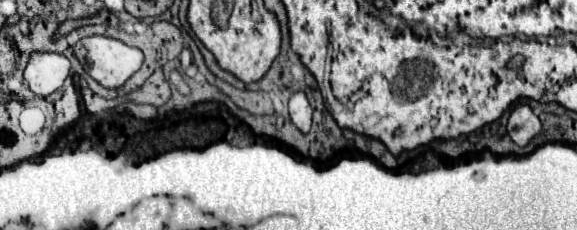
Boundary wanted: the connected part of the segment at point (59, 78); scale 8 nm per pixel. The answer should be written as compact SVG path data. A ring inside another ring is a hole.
M32 52L24 70L24 80L34 94L46 96L58 90L68 78L70 60L56 52Z

